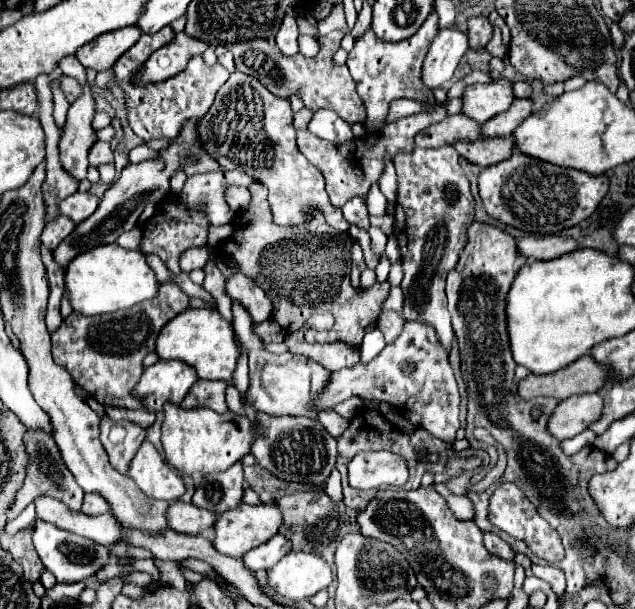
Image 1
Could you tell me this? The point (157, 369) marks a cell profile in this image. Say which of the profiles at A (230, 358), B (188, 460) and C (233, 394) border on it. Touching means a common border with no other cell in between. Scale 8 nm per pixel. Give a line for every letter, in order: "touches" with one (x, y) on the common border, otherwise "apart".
A: touches (184, 363)
B: touches (170, 403)
C: apart

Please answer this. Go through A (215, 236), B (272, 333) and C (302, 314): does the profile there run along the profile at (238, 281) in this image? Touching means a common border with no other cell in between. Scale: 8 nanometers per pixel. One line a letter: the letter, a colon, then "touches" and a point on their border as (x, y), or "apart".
A: apart
B: touches (261, 322)
C: touches (261, 288)

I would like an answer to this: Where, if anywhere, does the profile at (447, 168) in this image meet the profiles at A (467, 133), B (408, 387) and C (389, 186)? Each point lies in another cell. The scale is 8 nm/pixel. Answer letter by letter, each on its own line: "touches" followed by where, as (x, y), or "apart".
A: touches (433, 148)
B: touches (434, 331)
C: touches (396, 178)

